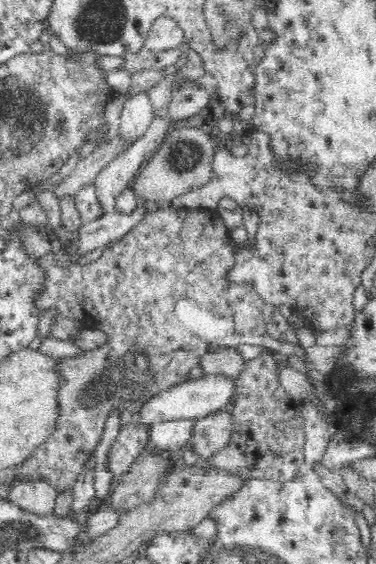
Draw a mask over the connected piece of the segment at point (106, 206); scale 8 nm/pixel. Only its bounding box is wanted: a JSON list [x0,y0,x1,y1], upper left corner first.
[92,117,173,216]

